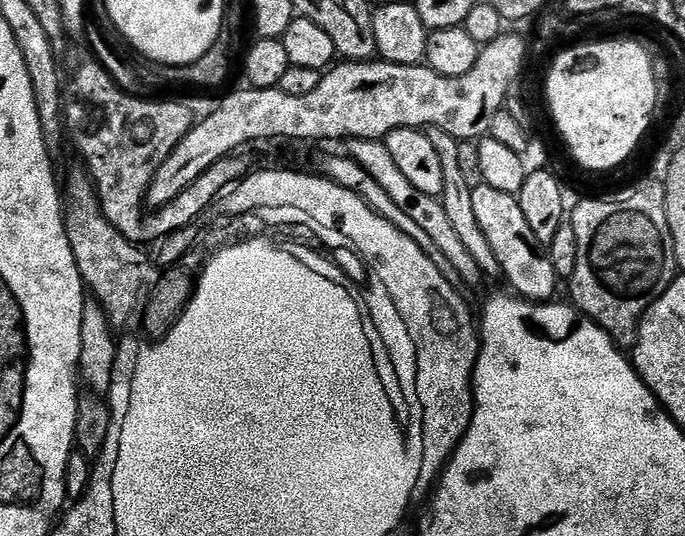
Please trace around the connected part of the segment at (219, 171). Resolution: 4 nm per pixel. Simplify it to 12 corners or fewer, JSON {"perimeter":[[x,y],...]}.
{"perimeter":[[88,58],[64,127],[102,214],[139,246],[180,232],[250,172],[218,161],[146,214],[150,182],[194,123]]}

